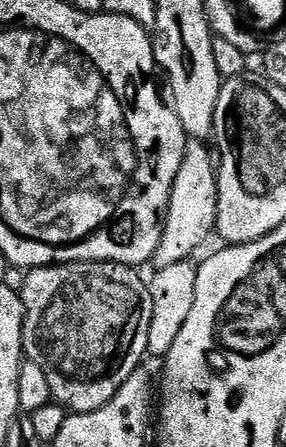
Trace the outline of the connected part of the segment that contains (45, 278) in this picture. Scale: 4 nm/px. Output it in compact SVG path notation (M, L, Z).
M54 263L51 267L34 267L26 274L26 285L22 292L24 300L24 341L25 344L40 350L39 362L43 363L46 373L50 377L52 398L69 412L81 415L102 409L126 385L129 377L145 362L144 357L149 354L151 318L154 315L154 301L151 299L149 284L140 276L139 270L125 267L122 263Z

